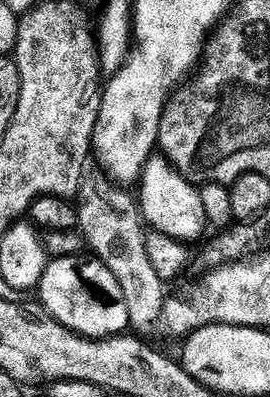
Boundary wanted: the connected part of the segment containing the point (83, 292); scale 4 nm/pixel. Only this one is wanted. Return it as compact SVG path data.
M67 255L48 264L41 283L37 288L37 295L44 312L72 332L92 341L104 340L114 335L122 335L130 326L129 309L127 309L125 294L113 273L95 257L85 259L79 255Z

